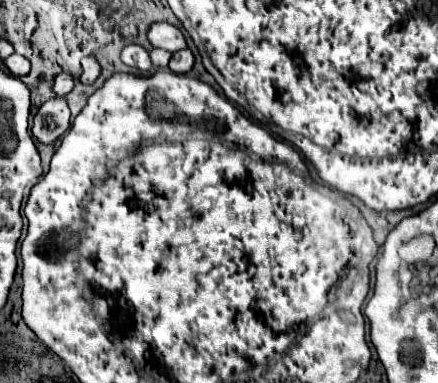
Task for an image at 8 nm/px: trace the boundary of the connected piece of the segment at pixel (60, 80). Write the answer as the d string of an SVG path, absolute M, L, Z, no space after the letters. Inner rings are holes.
M63 72L63 74L55 76L55 82L53 82L53 94L55 96L65 96L71 90L73 90L73 78L71 78L71 74Z

